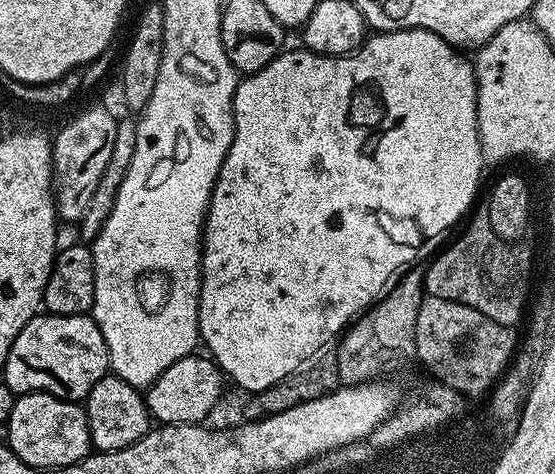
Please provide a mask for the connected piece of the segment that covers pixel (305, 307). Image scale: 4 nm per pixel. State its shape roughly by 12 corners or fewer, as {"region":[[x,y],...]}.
{"region":[[423,29],[239,80],[198,336],[250,395],[425,262],[484,168]]}

